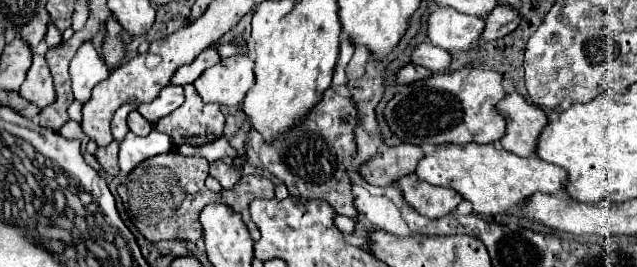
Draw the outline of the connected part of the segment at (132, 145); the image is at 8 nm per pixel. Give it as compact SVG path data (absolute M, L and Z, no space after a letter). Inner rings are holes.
M153 129L146 137L140 137L129 131L119 147L120 171L128 175L140 161L166 153L170 149L172 149L172 141L166 133Z

